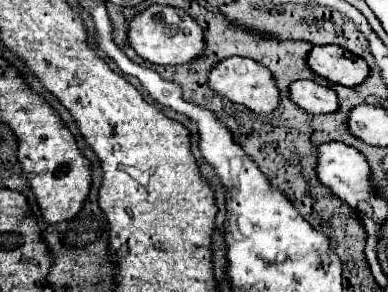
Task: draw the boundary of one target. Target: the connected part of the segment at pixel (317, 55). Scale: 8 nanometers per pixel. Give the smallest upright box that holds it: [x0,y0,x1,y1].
[305,46,369,86]

